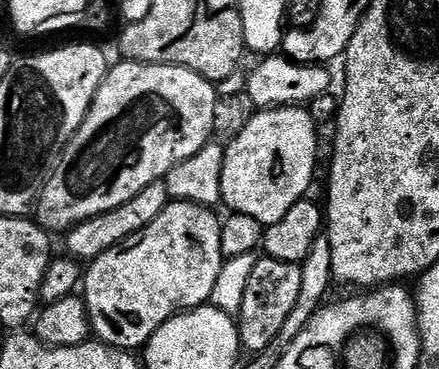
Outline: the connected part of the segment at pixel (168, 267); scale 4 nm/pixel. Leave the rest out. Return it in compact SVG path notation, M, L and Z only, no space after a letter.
M169 201L167 208L154 221L146 224L146 228L142 228L142 232L134 232L134 236L130 236L122 244L118 244L106 252L102 252L102 256L91 259L89 266L92 267L89 270L87 267L86 273L82 278L82 297L88 306L88 319L92 321L92 334L99 341L105 342L108 346L117 346L119 350L129 352L139 351L148 345L149 340L154 336L154 332L158 332L158 328L162 328L162 324L166 324L173 314L179 314L185 310L194 310L198 306L205 305L211 299L214 292L214 280L218 280L218 272L226 261L222 252L221 219L219 217L216 218L216 213L215 209L199 206L193 202Z

